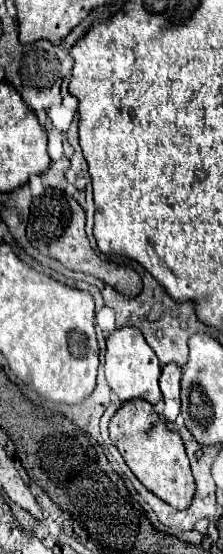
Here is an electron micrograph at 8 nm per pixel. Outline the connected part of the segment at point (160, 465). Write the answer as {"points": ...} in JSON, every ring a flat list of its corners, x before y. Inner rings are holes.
{"points":[[132,399,122,403,122,407,110,419,108,431,126,465,148,491,176,509,186,509,190,505,194,493,194,477,184,453,184,443,178,433,166,427,166,423,148,401]]}

